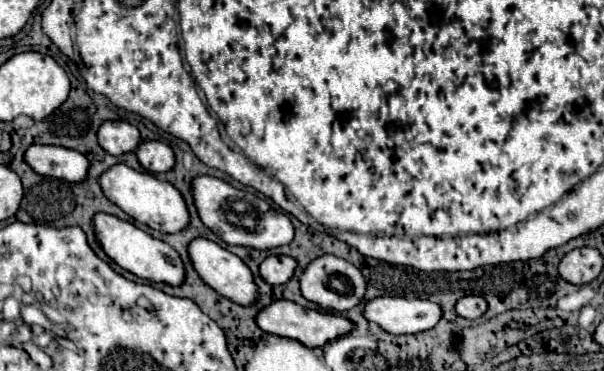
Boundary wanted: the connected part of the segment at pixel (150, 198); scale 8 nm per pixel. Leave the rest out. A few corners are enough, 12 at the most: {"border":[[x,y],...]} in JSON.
{"border":[[118,163],[104,195],[138,223],[176,233],[190,213],[172,183]]}

